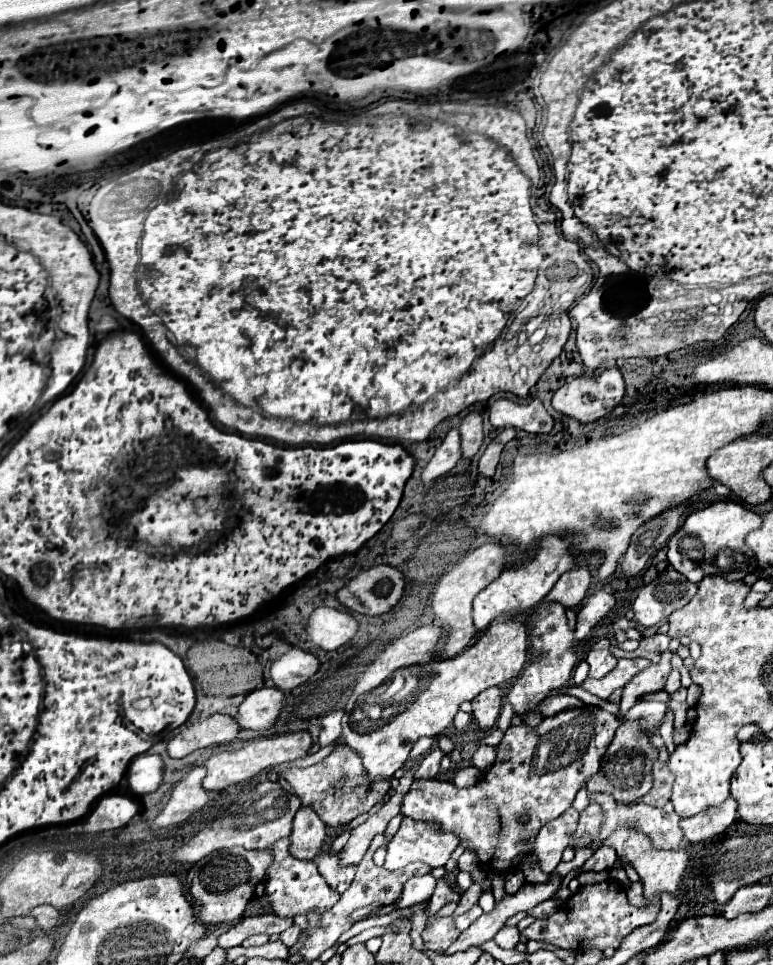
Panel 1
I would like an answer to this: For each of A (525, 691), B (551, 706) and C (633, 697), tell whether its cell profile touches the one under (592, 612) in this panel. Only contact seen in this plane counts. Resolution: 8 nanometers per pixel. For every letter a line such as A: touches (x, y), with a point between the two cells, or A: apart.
A: touches (574, 636)
B: apart
C: apart

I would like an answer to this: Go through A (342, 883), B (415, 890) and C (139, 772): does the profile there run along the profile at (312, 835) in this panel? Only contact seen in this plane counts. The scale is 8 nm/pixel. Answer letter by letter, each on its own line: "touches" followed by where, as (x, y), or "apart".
A: touches (322, 849)
B: apart
C: apart

